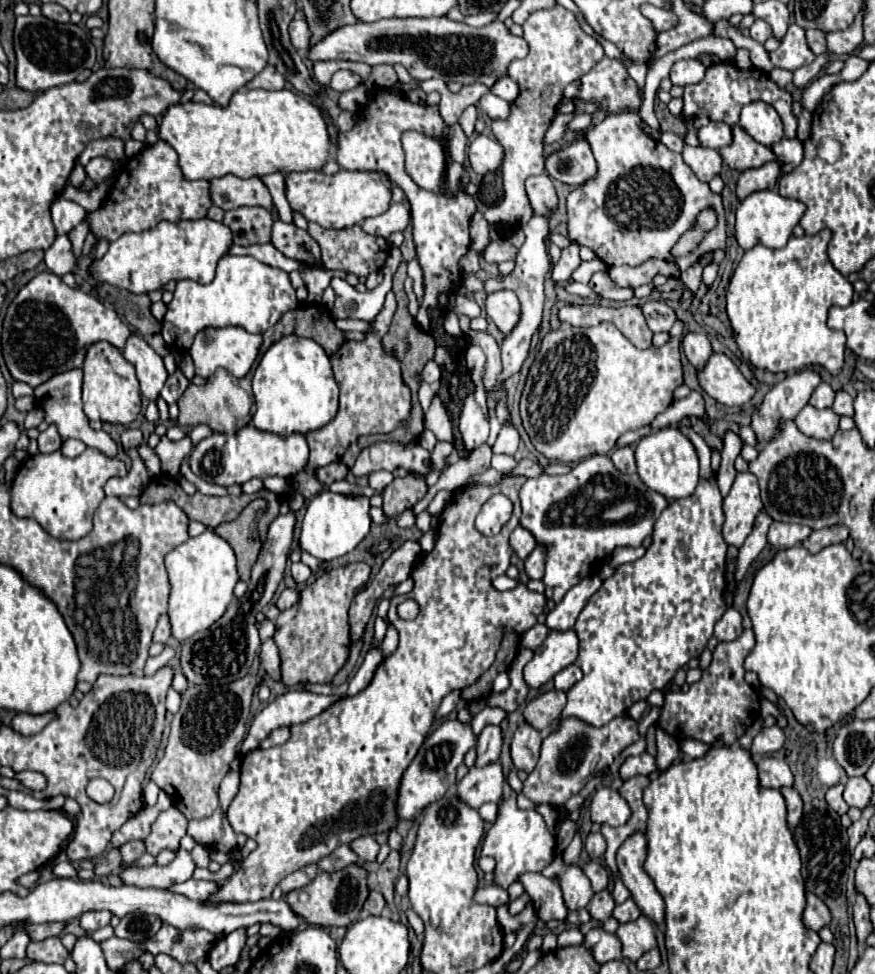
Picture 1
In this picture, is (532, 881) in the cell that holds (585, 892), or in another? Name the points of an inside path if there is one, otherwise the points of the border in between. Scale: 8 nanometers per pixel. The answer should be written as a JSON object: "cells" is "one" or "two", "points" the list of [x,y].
{"cells":"two","points":[[542,873],[543,876],[546,876],[551,880],[555,879],[555,881],[558,881],[560,883],[563,892],[563,899],[569,911]]}

